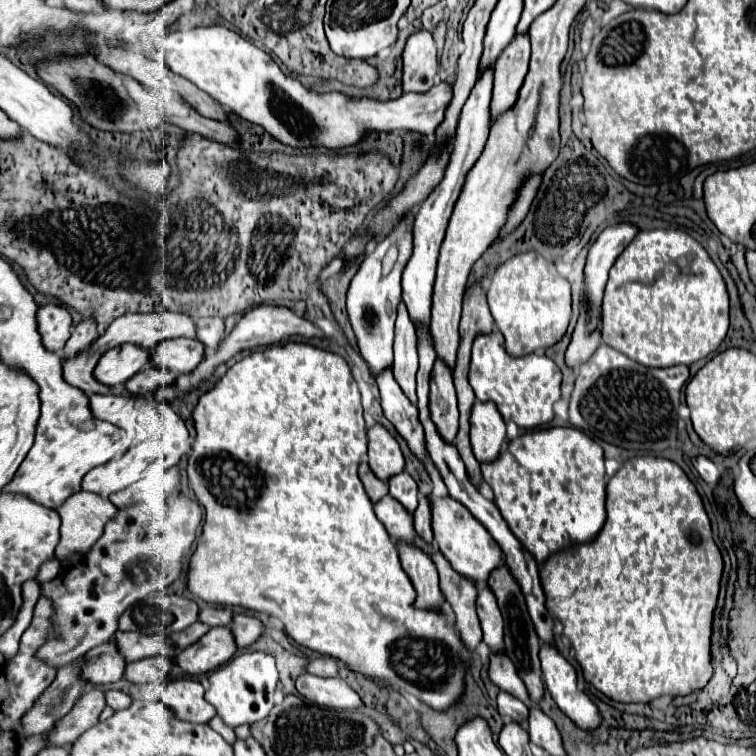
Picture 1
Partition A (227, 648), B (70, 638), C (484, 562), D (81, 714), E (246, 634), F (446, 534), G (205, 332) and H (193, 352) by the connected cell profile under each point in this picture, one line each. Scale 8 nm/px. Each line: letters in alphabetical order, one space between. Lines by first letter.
A
B
C F
D
E
G
H

